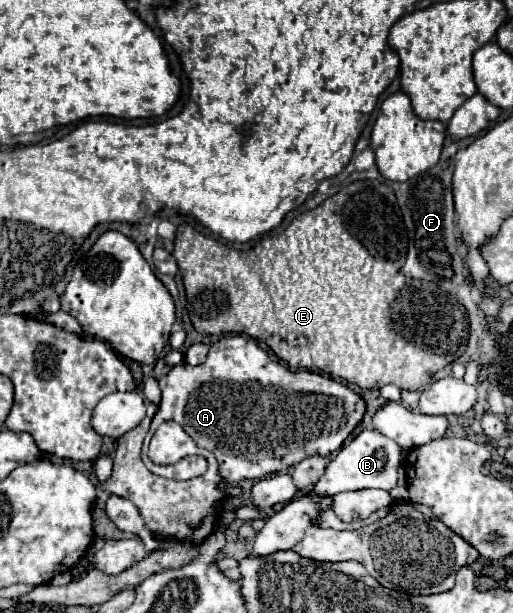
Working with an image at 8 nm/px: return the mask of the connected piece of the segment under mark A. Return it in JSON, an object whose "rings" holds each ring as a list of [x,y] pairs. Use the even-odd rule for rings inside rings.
{"rings":[[[227,336],[219,342],[209,346],[209,356],[199,366],[189,366],[181,362],[173,366],[165,376],[159,378],[161,386],[161,402],[157,414],[153,416],[149,431],[142,446],[142,460],[147,469],[163,478],[175,480],[189,480],[193,476],[201,476],[207,470],[207,462],[201,456],[187,456],[177,464],[162,466],[153,464],[148,457],[148,448],[153,432],[167,420],[175,420],[183,426],[183,430],[205,450],[211,450],[217,456],[219,472],[225,482],[241,482],[241,480],[261,480],[263,476],[275,472],[275,460],[283,460],[293,452],[307,452],[329,456],[331,452],[339,450],[353,428],[361,422],[365,414],[365,402],[345,384],[335,382],[333,378],[309,370],[291,372],[285,368],[275,356],[267,350],[259,348],[259,344],[249,336]]]}

